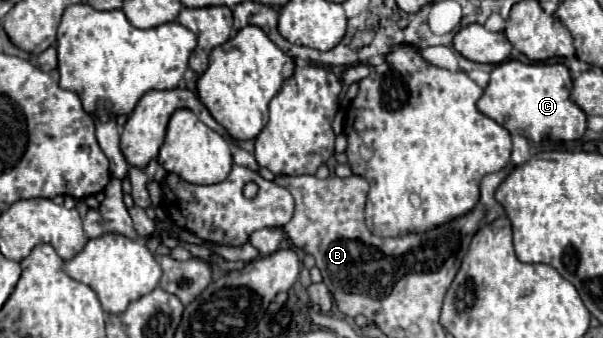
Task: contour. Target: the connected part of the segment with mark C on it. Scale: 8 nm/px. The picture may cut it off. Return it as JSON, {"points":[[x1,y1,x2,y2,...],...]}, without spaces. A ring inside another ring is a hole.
{"points":[[509,59,491,71,489,85,477,101,477,109,493,121,499,121,499,125,503,125,511,135,521,135,535,143,543,139,575,141,583,137,587,129,587,117,569,99,571,85,573,79,564,64,521,63]]}

